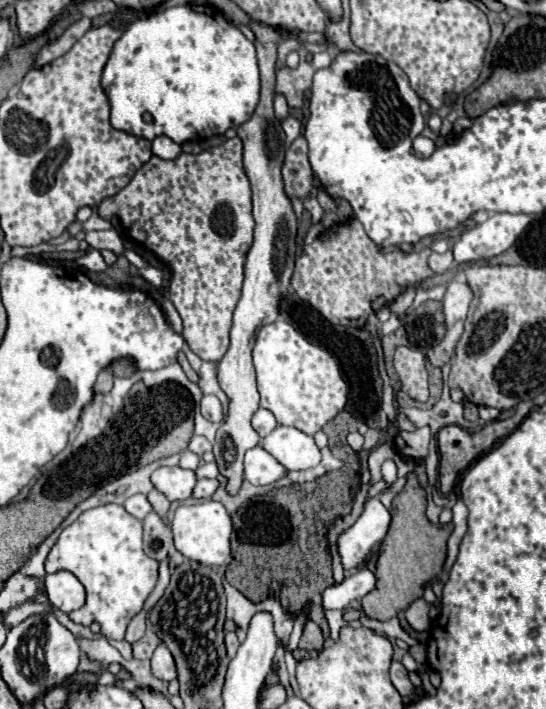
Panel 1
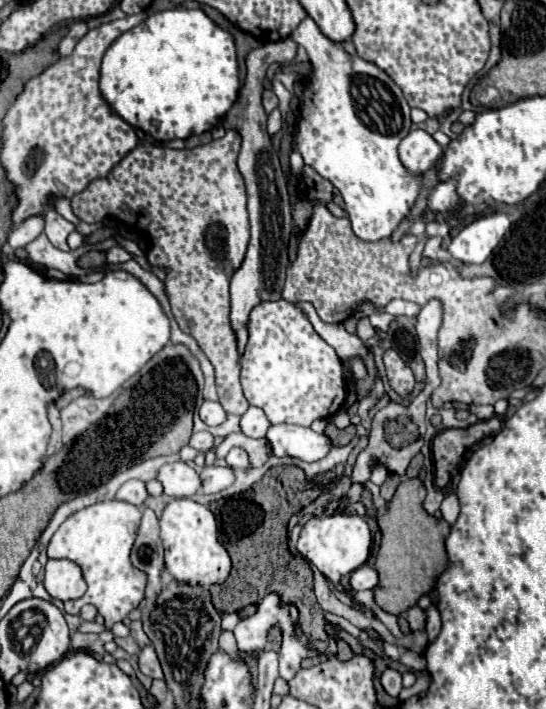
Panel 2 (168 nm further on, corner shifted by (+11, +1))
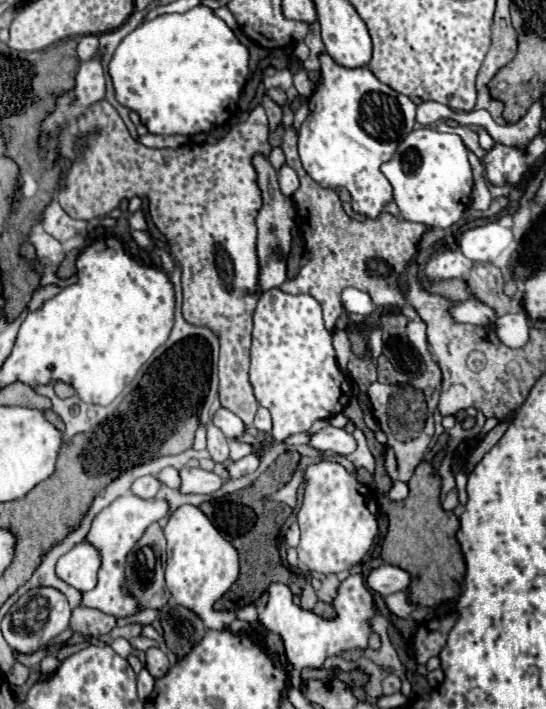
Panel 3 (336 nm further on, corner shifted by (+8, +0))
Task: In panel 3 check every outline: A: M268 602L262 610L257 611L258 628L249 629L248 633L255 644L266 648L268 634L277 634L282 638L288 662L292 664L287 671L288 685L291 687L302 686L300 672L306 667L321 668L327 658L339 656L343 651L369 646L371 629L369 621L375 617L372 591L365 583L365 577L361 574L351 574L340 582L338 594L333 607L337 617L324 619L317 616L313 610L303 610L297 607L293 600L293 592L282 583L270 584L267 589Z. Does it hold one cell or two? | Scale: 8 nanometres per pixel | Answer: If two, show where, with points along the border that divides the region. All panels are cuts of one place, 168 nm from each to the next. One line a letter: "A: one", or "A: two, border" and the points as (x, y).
A: one

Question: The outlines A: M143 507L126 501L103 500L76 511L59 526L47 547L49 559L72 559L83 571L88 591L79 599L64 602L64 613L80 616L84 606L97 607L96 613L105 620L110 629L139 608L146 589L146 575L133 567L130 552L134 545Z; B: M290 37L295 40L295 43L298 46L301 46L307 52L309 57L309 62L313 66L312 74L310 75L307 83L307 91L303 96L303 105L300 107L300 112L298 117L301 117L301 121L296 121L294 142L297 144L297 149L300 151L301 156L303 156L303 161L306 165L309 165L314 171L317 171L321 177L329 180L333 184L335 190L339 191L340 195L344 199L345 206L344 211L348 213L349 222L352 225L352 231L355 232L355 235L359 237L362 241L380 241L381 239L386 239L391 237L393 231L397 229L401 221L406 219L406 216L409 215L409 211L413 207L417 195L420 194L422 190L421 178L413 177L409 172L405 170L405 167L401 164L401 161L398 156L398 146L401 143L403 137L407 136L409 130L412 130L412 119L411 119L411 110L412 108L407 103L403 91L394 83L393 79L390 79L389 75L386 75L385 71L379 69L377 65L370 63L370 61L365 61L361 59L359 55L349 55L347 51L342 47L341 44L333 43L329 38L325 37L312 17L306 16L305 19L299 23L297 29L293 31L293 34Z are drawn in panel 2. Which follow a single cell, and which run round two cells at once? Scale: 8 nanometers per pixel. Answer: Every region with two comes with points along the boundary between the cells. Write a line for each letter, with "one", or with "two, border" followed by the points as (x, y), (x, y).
A: one
B: one

